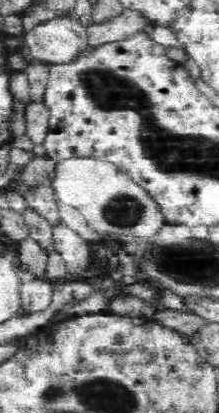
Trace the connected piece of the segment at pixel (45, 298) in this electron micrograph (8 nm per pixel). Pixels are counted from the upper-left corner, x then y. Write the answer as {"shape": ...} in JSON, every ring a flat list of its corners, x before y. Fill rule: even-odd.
{"shape":[[35,277,26,283,21,283,21,306,26,314,46,311,53,302,53,294,56,288,50,280,44,277]]}

